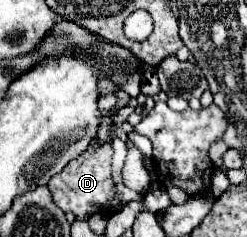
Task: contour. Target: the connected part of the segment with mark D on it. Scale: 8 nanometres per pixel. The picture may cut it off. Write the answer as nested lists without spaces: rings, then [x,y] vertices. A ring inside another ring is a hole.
[[[93,142],[77,160],[69,162],[67,168],[63,168],[63,172],[55,174],[55,178],[51,178],[51,182],[47,182],[47,186],[53,194],[53,202],[63,212],[69,212],[69,210],[75,212],[75,216],[79,220],[87,220],[91,214],[105,208],[113,200],[111,156],[113,156],[111,144],[97,146],[97,142]]]

